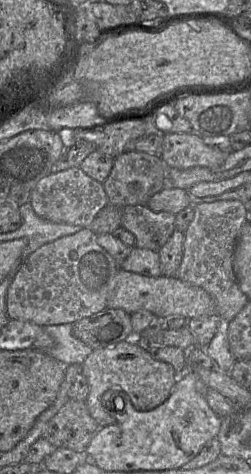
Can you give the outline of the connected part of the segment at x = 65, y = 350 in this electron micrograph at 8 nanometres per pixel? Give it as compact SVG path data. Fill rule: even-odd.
M72 324L42 326L53 338L55 345L48 353L66 367L82 364L93 349L76 338L72 333Z

